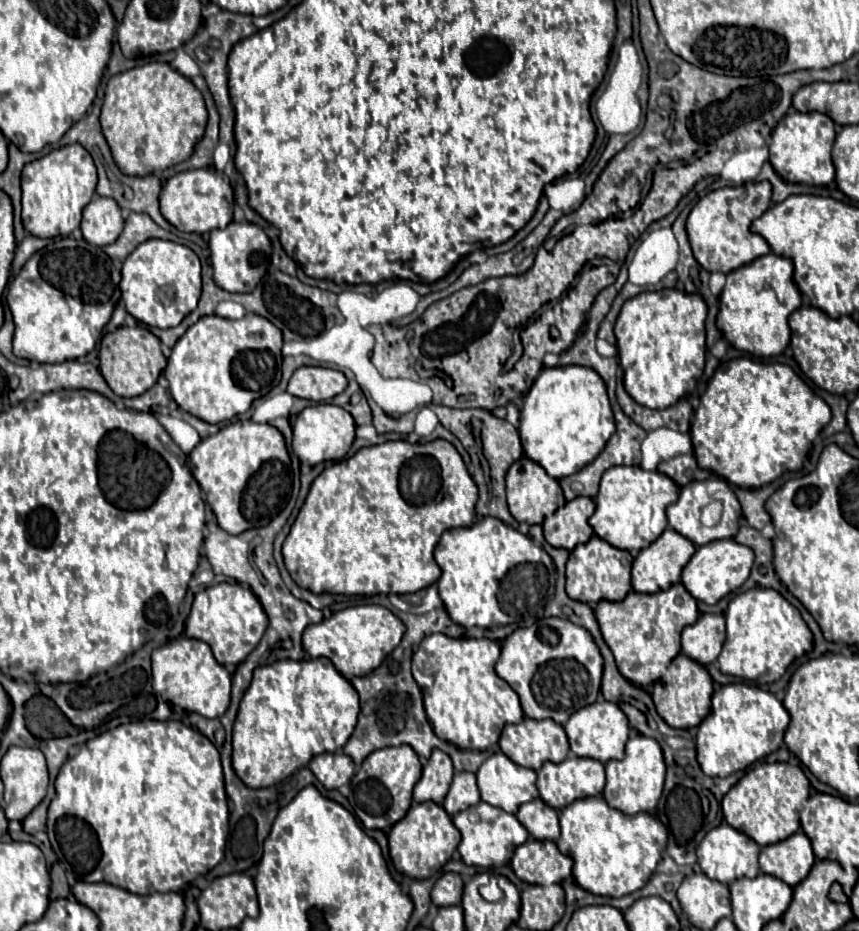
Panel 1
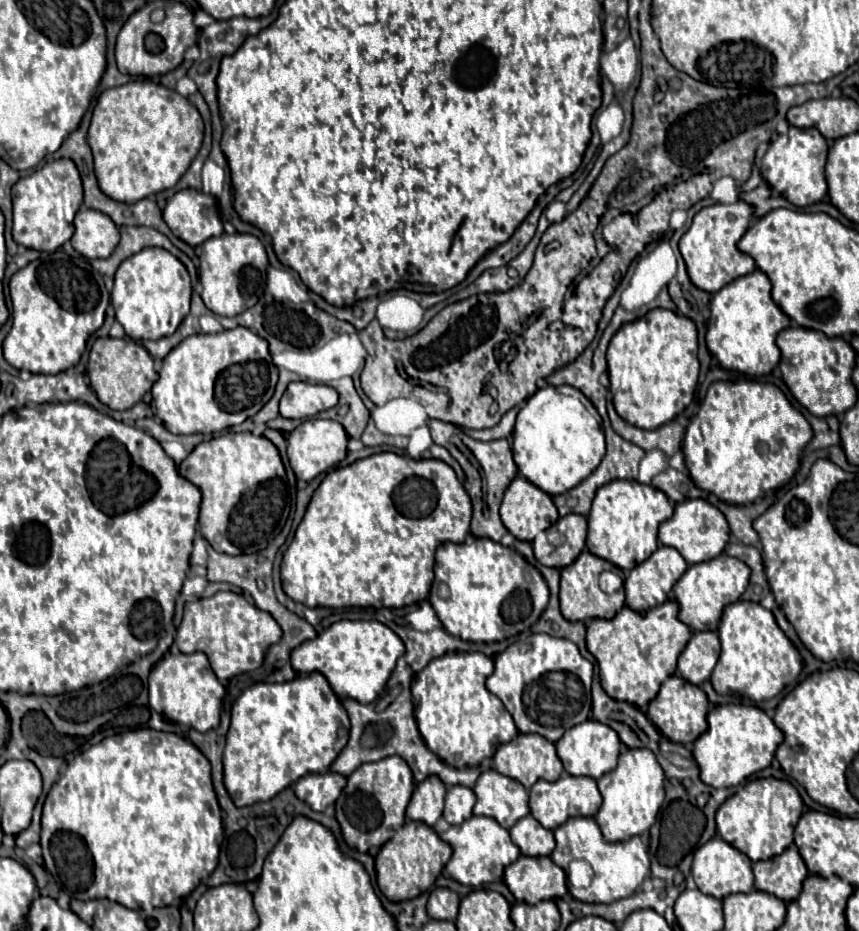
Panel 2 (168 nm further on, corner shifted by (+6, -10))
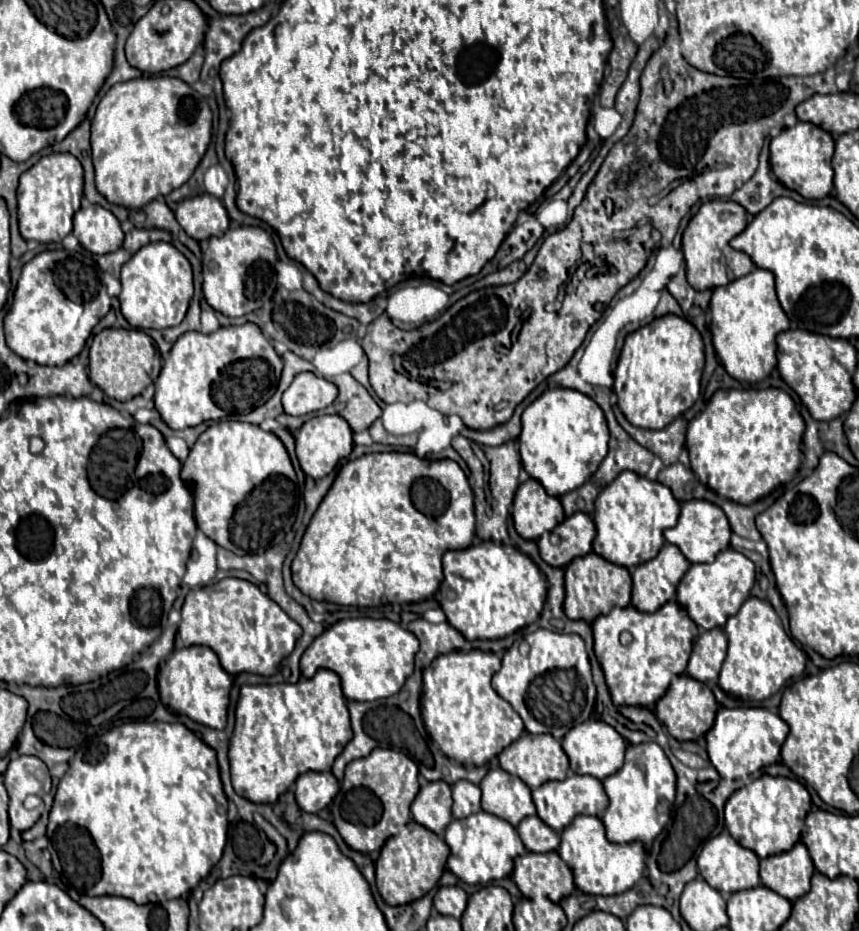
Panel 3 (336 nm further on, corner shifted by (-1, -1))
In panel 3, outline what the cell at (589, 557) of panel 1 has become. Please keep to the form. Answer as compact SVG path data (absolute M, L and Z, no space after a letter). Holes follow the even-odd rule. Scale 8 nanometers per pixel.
M595 552L575 558L567 568L565 568L565 602L563 602L563 612L571 620L585 620L593 622L599 614L607 614L617 600L623 600L623 606L631 604L631 574L627 568L615 566Z

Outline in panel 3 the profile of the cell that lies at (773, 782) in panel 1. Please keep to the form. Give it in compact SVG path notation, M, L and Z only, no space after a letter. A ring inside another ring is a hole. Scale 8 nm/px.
M763 774L755 782L739 788L724 807L725 827L731 836L743 846L753 850L759 858L775 856L791 850L801 842L801 832L805 828L807 812L817 808L813 805L807 788L799 780L767 776Z

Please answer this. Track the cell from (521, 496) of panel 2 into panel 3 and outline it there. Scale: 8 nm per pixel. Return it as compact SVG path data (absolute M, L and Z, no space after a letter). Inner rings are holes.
M527 480L519 486L511 514L517 534L525 540L537 540L565 518L561 502L549 496L537 480Z

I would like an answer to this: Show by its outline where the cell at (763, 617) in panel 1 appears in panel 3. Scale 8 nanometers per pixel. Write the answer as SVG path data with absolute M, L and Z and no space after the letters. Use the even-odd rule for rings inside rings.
M749 598L743 602L739 612L731 616L725 624L725 634L729 640L727 658L719 672L719 688L727 696L765 700L773 696L787 680L799 678L805 670L807 656L783 630L781 618L767 600Z

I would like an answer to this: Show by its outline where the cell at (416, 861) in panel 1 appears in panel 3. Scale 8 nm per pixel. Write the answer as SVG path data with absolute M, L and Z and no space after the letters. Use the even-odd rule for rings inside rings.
M417 822L405 824L397 836L389 838L375 862L375 876L377 876L377 890L381 898L389 906L403 906L407 902L415 902L423 898L431 888L435 888L437 880L443 874L445 862L449 856L447 844L433 834L431 830L423 828Z

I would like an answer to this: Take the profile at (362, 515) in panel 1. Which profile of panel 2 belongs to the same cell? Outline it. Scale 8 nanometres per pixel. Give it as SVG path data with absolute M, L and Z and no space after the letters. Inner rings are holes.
M376 453L352 465L334 469L314 491L304 519L288 545L280 575L288 597L306 607L390 607L424 601L432 585L434 551L440 543L462 543L470 531L472 503L454 469L440 459L412 459L396 453Z

